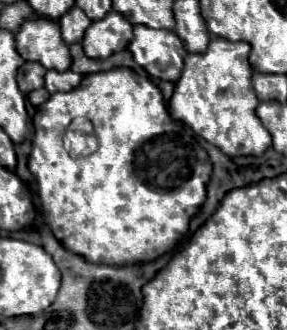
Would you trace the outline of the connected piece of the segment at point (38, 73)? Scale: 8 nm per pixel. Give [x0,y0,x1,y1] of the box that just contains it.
[17,61,47,93]

